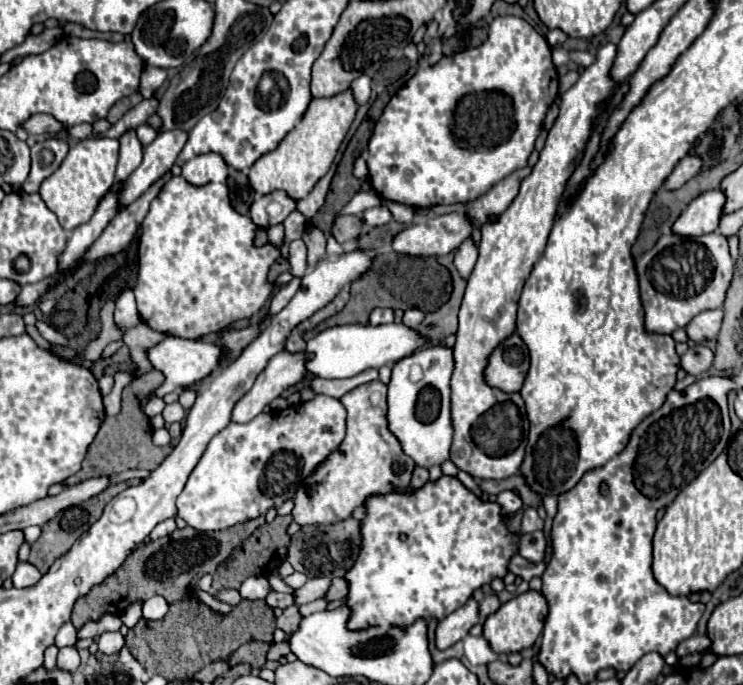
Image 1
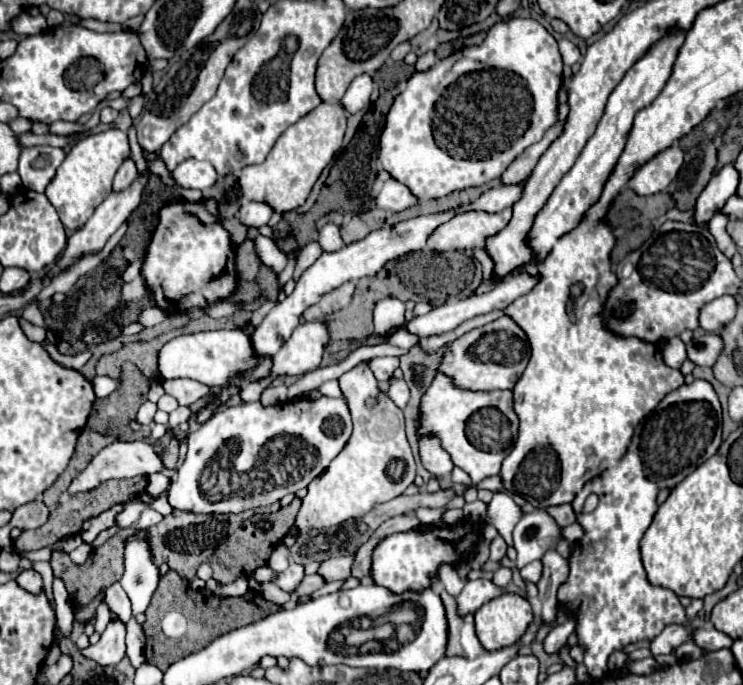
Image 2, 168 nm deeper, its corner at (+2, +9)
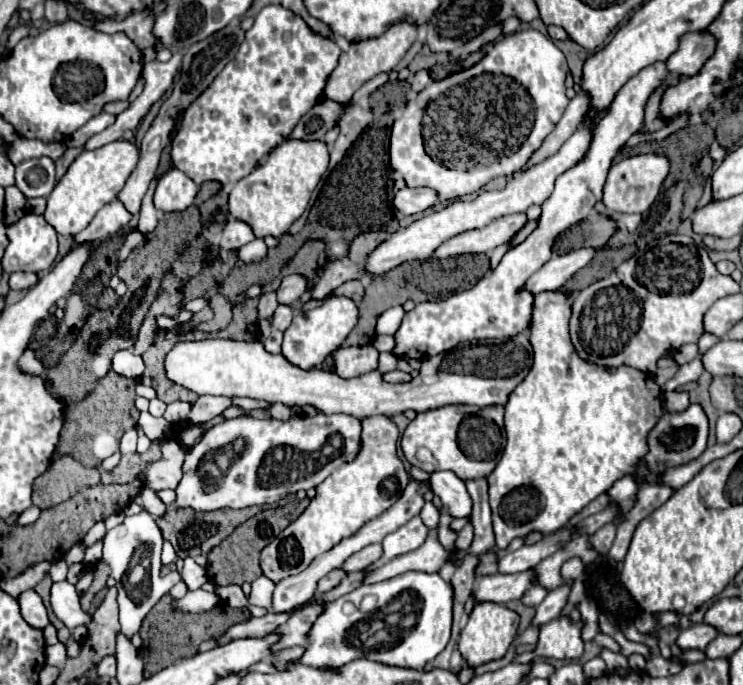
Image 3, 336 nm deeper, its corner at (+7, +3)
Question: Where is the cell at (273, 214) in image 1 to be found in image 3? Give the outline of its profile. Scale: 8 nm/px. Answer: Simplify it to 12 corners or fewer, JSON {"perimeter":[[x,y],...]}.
{"perimeter":[[228,218],[218,246],[238,250],[254,240],[248,224]]}

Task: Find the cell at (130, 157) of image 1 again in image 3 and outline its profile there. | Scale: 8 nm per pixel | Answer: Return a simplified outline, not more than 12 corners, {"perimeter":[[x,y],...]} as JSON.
{"perimeter":[[120,200],[106,204],[74,244],[100,244],[122,232],[132,214]]}

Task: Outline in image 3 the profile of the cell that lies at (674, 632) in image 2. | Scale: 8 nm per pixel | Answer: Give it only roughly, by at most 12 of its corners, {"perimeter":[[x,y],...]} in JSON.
{"perimeter":[[696,624],[678,636],[682,650],[704,650],[716,636],[714,626]]}

